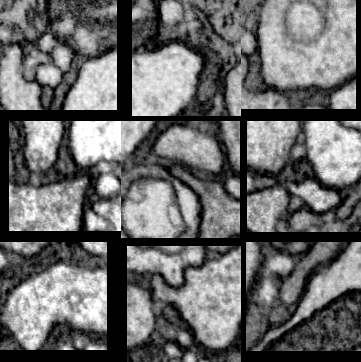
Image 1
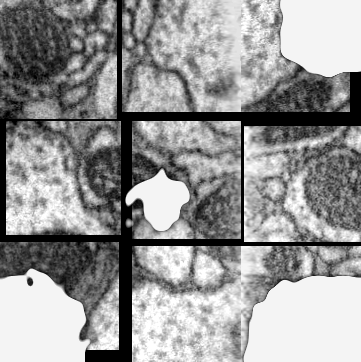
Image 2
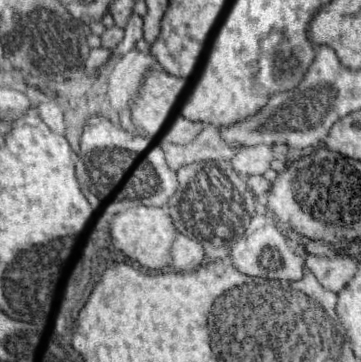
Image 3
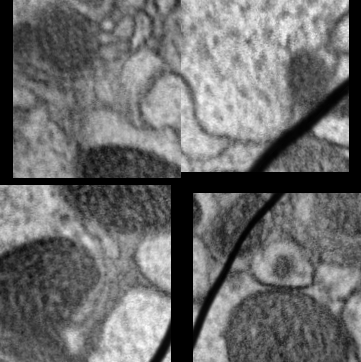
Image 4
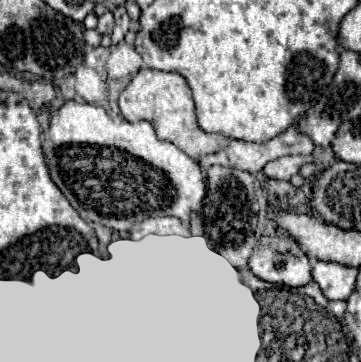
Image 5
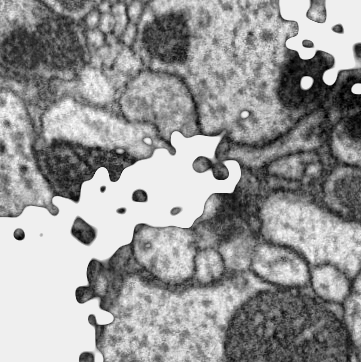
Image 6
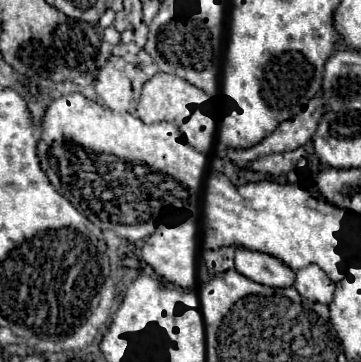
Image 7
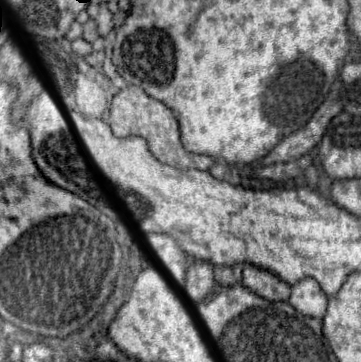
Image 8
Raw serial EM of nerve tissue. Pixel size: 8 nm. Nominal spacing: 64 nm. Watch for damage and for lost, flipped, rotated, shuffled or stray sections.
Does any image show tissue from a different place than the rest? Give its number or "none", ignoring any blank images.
1

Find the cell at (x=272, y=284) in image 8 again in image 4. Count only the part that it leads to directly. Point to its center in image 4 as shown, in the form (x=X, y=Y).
(x=278, y=261)

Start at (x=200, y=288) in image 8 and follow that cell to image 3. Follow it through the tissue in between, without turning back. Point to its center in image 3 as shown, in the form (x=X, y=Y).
(x=187, y=253)

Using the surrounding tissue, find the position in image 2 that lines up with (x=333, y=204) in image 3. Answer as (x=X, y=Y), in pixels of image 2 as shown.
(x=350, y=206)

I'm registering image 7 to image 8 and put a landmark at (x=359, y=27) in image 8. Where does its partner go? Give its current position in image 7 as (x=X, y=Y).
(x=350, y=22)

